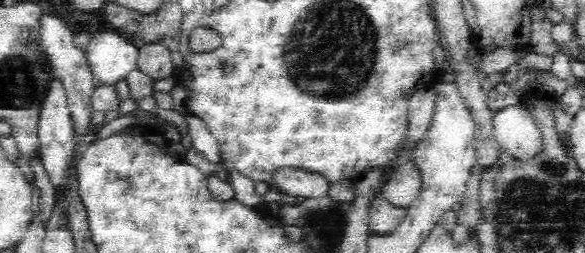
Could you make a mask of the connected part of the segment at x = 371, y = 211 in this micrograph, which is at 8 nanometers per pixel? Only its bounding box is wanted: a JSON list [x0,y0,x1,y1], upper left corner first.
[367,192,409,236]

